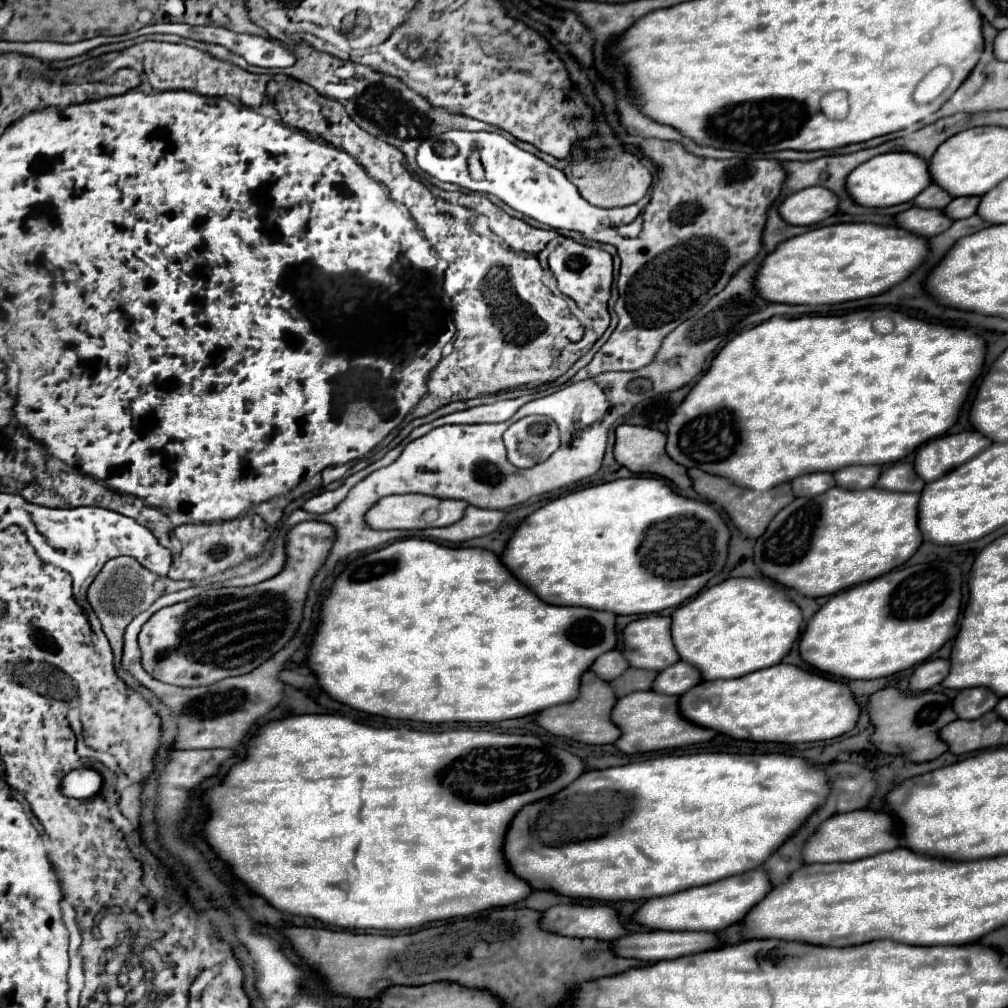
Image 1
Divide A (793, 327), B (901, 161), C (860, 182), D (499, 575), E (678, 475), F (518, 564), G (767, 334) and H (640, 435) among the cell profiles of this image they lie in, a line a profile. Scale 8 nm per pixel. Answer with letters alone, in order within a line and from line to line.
A G
B C
D
E H
F

